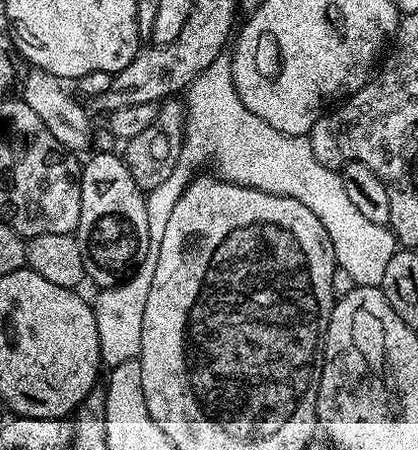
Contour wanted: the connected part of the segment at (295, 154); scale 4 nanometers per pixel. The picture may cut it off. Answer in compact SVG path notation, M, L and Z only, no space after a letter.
M227 56L214 59L214 63L210 63L210 67L206 67L206 71L202 71L202 75L198 75L198 79L188 86L184 117L180 158L170 177L146 193L146 213L152 213L152 249L146 246L143 257L158 261L156 245L162 245L162 234L166 232L174 203L178 203L182 191L209 161L216 168L213 169L215 176L221 181L266 191L270 195L298 199L298 203L310 207L310 211L322 219L326 235L330 235L338 268L348 272L356 286L380 286L390 259L398 251L395 233L388 225L370 223L370 219L365 219L358 212L346 187L342 187L339 172L314 159L307 136L286 135L270 127L266 119L258 119L258 115L242 103L232 82L232 62Z

